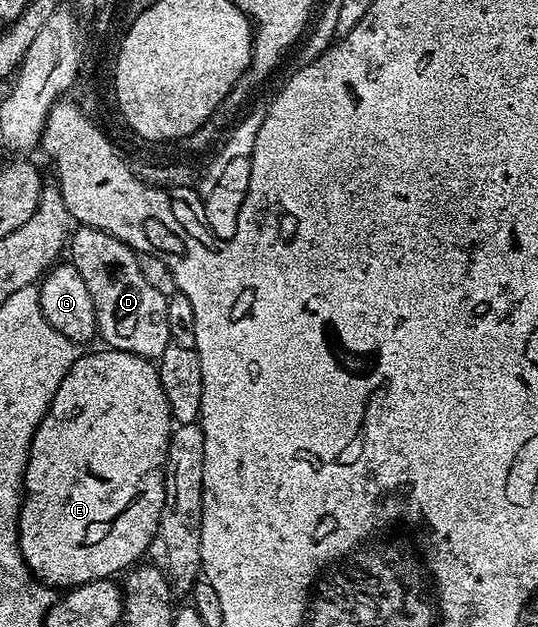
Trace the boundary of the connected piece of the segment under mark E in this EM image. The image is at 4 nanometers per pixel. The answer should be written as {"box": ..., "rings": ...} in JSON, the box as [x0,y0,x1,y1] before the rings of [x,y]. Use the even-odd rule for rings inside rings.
{"box":[20,351,174,589],"rings":[[[92,351],[81,354],[78,361],[62,377],[62,385],[58,385],[58,393],[54,393],[54,401],[42,417],[38,429],[34,433],[34,441],[30,445],[28,464],[24,474],[24,490],[20,505],[20,552],[33,575],[42,583],[53,589],[71,589],[83,583],[110,579],[127,572],[133,565],[145,558],[148,546],[154,543],[160,530],[160,518],[164,512],[164,477],[168,466],[168,446],[170,445],[174,420],[170,413],[170,405],[166,401],[166,393],[162,393],[162,381],[157,364],[141,355],[125,351]]]}

